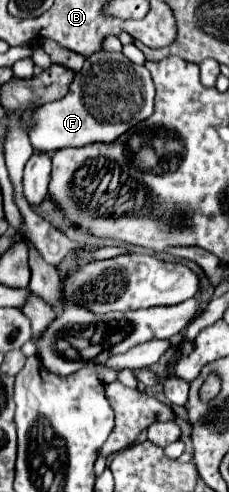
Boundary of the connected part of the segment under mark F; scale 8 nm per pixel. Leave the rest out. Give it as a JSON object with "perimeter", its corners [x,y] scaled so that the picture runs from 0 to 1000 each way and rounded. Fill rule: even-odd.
{"perimeter":[[[428,104],[367,124],[306,185],[262,205],[183,213],[148,230],[131,291],[148,307],[236,311],[271,299],[358,299],[410,287],[498,287],[672,230],[672,169],[629,132],[585,132],[533,108]]]}

